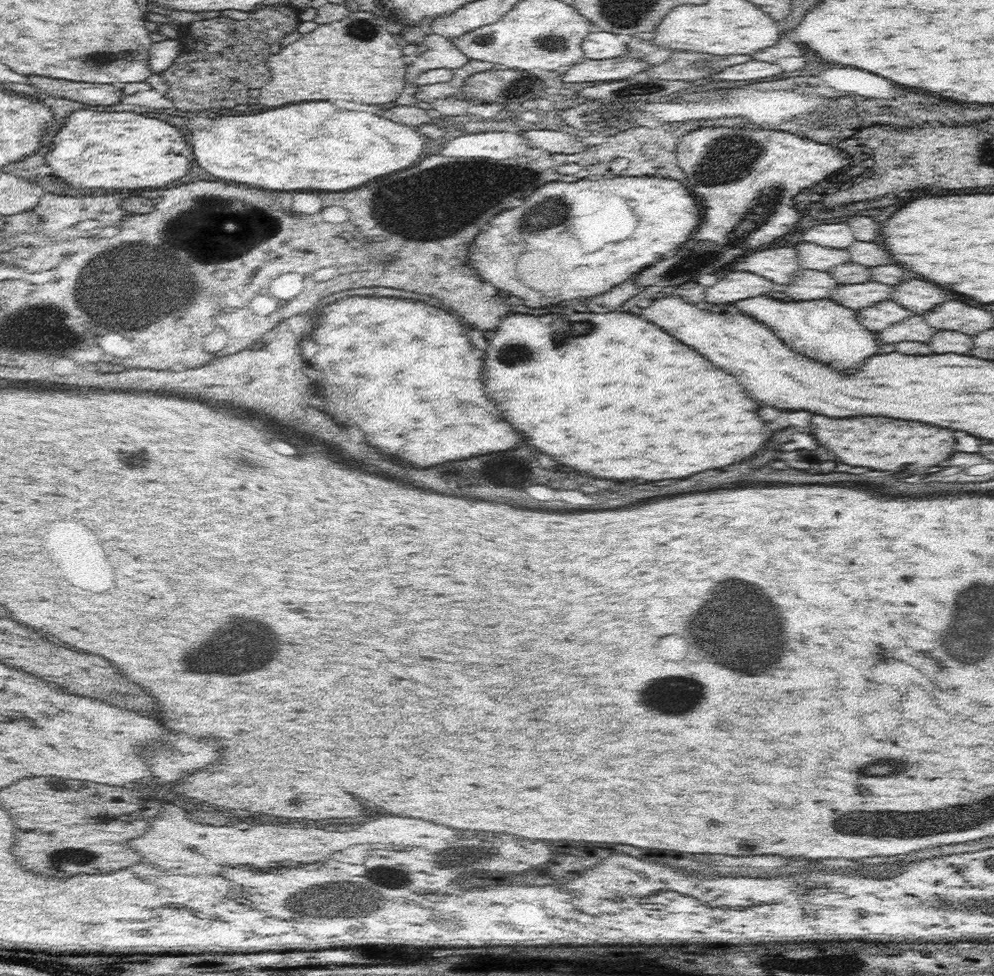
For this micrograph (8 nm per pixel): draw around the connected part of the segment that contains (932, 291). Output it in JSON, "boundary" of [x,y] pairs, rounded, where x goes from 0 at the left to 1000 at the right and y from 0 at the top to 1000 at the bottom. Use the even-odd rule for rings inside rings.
{"boundary":[[[915,287],[915,289],[905,289],[899,293],[899,301],[897,306],[905,310],[911,318],[919,321],[929,323],[936,320],[936,316],[948,311],[950,307],[958,307],[958,305],[972,305],[966,303],[962,299],[950,297],[940,289],[934,287]]]}

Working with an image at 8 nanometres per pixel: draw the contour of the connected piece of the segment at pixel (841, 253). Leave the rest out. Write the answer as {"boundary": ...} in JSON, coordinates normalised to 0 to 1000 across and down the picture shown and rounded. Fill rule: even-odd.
{"boundary":[[[806,246],[801,250],[803,255],[803,268],[805,276],[819,276],[824,278],[833,278],[843,270],[849,270],[855,267],[853,255],[831,254],[824,250],[817,250]]]}

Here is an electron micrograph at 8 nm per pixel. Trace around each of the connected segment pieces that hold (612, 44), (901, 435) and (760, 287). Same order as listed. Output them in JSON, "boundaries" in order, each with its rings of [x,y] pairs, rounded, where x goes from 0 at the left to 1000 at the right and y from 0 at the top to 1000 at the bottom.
{"boundaries":[[[[596,30],[590,36],[590,39],[586,42],[585,48],[589,55],[589,59],[596,61],[620,59],[621,57],[631,55],[631,45],[626,44],[620,35],[601,30]]],[[[827,424],[817,426],[819,447],[823,455],[829,455],[833,461],[855,477],[873,477],[879,482],[899,482],[903,486],[932,486],[934,480],[944,477],[948,471],[954,471],[960,465],[962,447],[954,439],[944,439],[938,434],[926,434],[918,430],[899,430],[889,426],[867,426],[867,428],[833,428]]],[[[736,279],[710,297],[710,307],[716,311],[730,311],[770,302],[781,295],[782,292],[778,287],[758,279]]]]}

